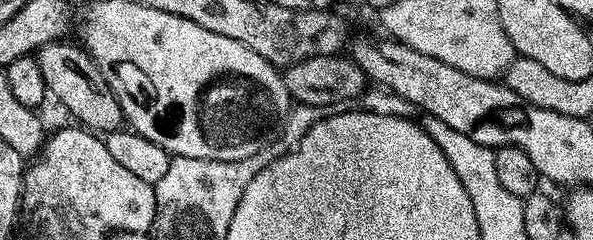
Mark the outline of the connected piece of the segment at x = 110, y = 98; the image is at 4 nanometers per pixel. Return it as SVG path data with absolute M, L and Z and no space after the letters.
M69 40L49 42L35 54L39 72L43 72L46 91L61 101L65 110L74 114L76 121L90 132L108 132L122 129L123 115L117 97L103 80L99 68L89 53L80 45L72 46Z

